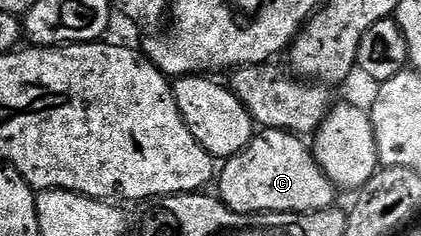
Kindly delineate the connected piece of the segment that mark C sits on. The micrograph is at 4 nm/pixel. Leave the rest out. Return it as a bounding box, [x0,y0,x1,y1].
[219,129,335,213]

